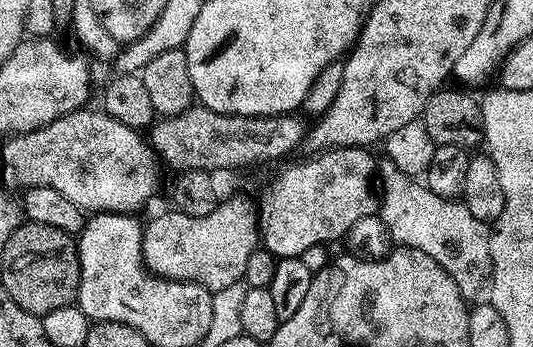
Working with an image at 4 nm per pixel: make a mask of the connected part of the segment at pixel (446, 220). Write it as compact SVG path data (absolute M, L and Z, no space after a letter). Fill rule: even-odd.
M382 155L376 161L376 175L381 189L377 216L381 219L390 239L400 247L421 250L428 254L456 282L464 301L470 305L490 303L492 296L492 255L489 252L491 241L490 227L475 218L461 200L441 198L419 180L413 179L393 165L393 160Z

